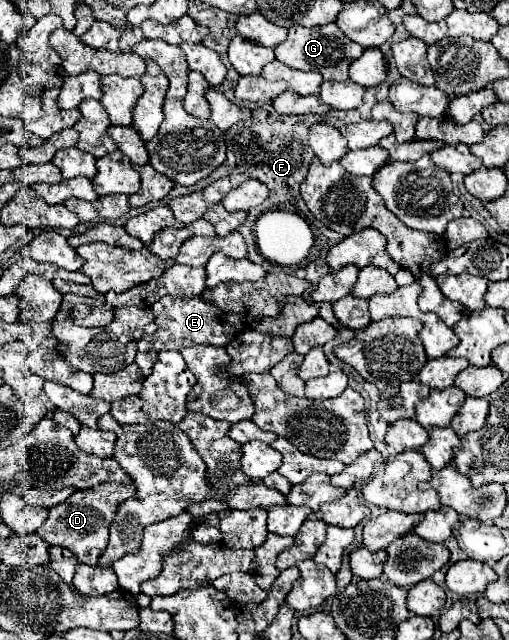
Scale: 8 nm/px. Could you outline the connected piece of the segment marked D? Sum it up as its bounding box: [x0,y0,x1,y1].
[38,482,136,566]

